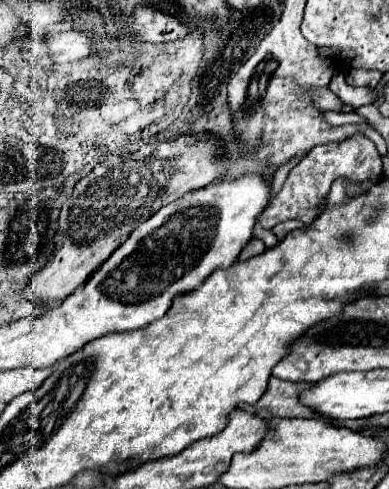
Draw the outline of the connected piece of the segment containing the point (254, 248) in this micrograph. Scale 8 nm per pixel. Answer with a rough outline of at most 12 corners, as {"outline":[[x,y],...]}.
{"outline":[[252,239],[240,257],[248,259],[262,253],[266,247],[260,239]]}

